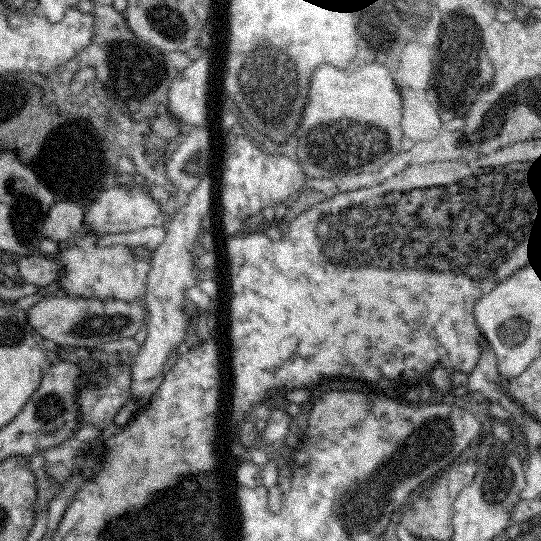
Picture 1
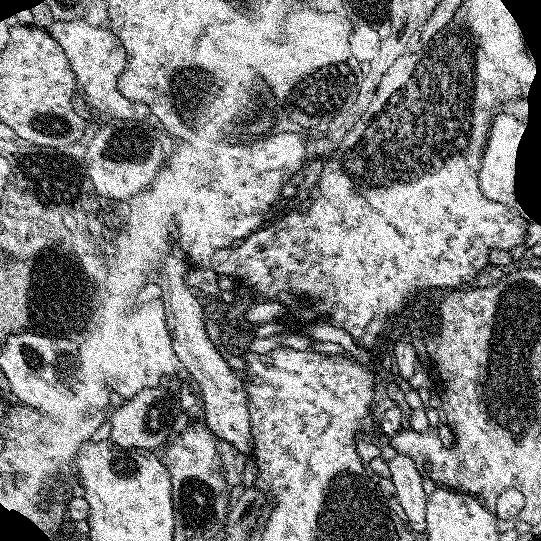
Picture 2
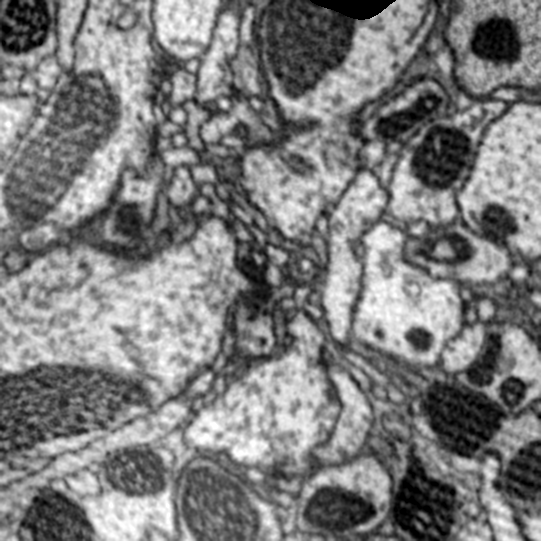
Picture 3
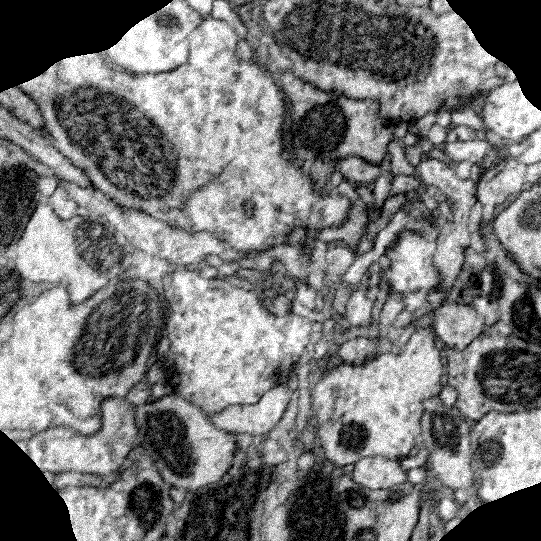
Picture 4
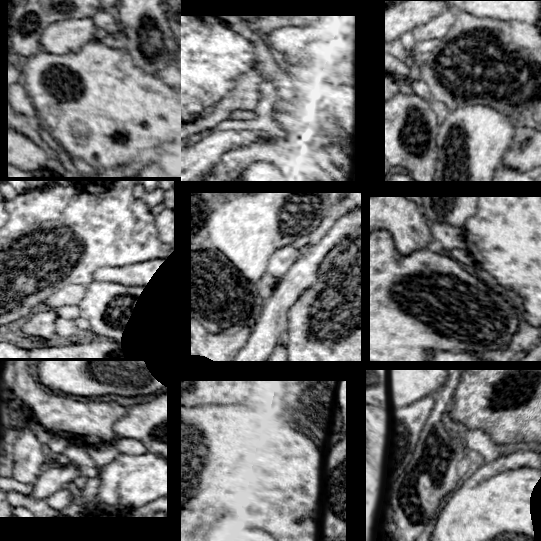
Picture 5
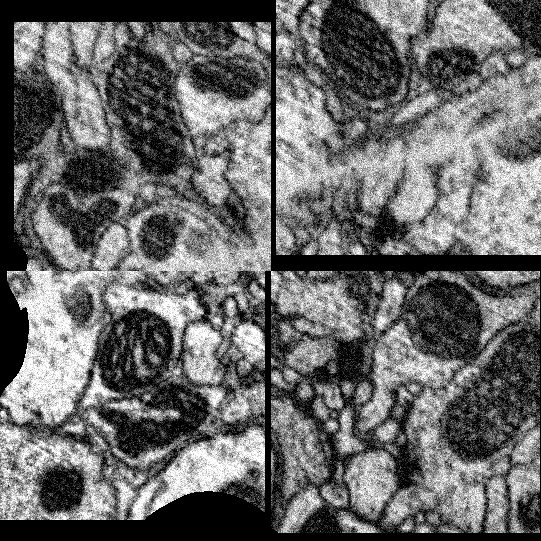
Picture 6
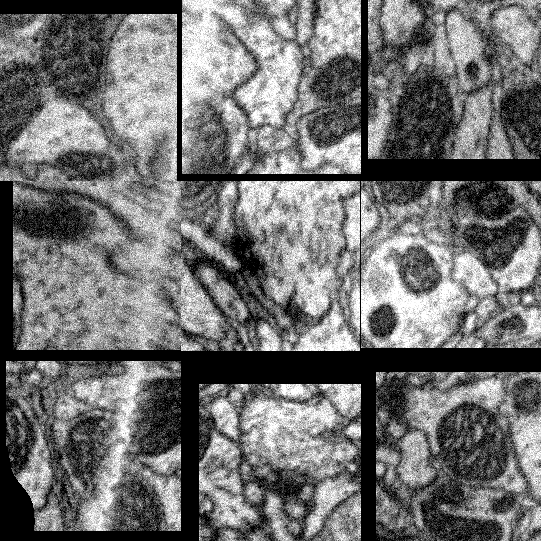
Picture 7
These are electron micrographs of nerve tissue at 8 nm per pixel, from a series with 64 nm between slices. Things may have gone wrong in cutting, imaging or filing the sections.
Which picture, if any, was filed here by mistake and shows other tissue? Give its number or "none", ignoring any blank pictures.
none

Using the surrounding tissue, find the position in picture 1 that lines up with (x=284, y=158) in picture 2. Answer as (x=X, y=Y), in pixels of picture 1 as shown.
(x=279, y=187)

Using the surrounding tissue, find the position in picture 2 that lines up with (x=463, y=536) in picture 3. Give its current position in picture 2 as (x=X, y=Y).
(x=1, y=178)

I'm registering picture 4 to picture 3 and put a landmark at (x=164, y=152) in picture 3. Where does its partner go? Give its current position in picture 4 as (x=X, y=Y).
(x=394, y=137)

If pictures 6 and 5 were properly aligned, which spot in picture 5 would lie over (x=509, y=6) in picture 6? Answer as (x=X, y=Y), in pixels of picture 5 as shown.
(x=220, y=278)

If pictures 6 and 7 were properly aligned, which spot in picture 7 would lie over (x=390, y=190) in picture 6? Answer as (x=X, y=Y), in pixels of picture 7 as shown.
(x=212, y=301)

